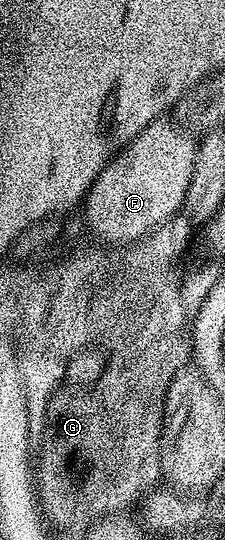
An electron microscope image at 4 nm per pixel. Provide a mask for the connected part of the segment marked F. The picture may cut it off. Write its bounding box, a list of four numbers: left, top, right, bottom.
[84,120,195,246]

